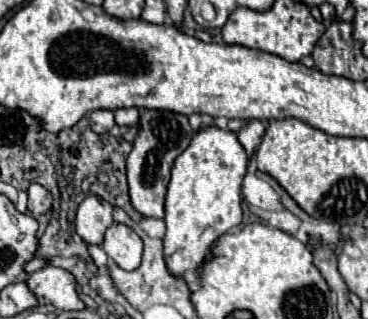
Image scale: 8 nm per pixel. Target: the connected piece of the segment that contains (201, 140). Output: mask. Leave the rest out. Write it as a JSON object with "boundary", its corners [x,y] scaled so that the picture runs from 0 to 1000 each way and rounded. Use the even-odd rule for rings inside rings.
{"boundary":[[[565,392],[533,411],[516,455],[478,492],[467,517],[467,555],[457,574],[451,680],[446,680],[451,712],[457,712],[451,743],[446,743],[446,799],[451,799],[451,831],[467,862],[500,862],[505,850],[522,850],[538,862],[538,837],[560,818],[571,768],[620,718],[658,699],[652,586],[658,586],[658,555],[668,542],[668,517],[674,517],[674,486],[663,461],[652,455],[641,417],[620,404],[598,404],[587,392]]]}

